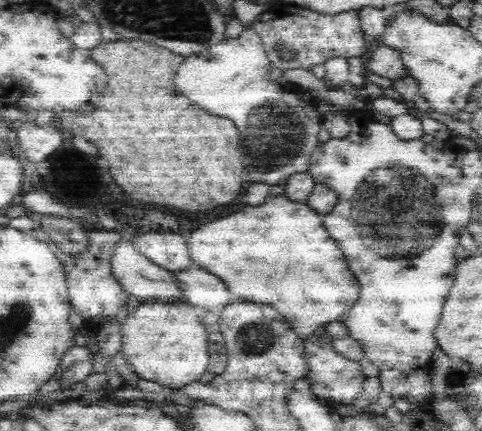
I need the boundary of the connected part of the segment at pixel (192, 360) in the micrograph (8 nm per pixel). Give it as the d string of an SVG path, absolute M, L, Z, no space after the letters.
M178 298L140 303L121 324L120 353L144 380L175 389L198 380L207 371L209 362L209 329L199 313L197 308Z

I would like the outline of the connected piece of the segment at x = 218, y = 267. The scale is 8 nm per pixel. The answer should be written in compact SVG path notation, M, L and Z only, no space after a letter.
M285 194L278 195L278 198L266 200L262 206L244 206L242 210L238 210L230 216L218 218L214 222L208 222L208 224L192 230L190 236L188 236L188 250L194 266L208 270L210 274L220 278L227 286L227 290L232 294L234 300L273 306L302 340L310 338L316 328L338 320L338 314L342 314L342 310L346 310L346 306L350 306L350 302L354 302L354 298L358 298L358 282L354 282L354 276L350 274L350 268L346 266L346 260L342 258L342 252L338 250L338 246L334 246L334 240L326 234L326 228L322 226L322 218L310 209L307 203L292 202Z

